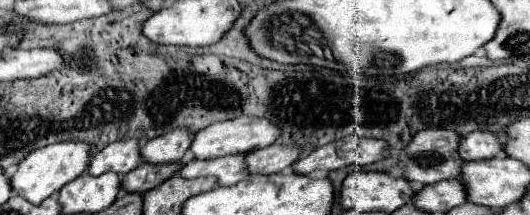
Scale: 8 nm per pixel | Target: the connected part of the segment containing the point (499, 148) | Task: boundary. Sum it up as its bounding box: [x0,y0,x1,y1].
[459,132,503,160]

